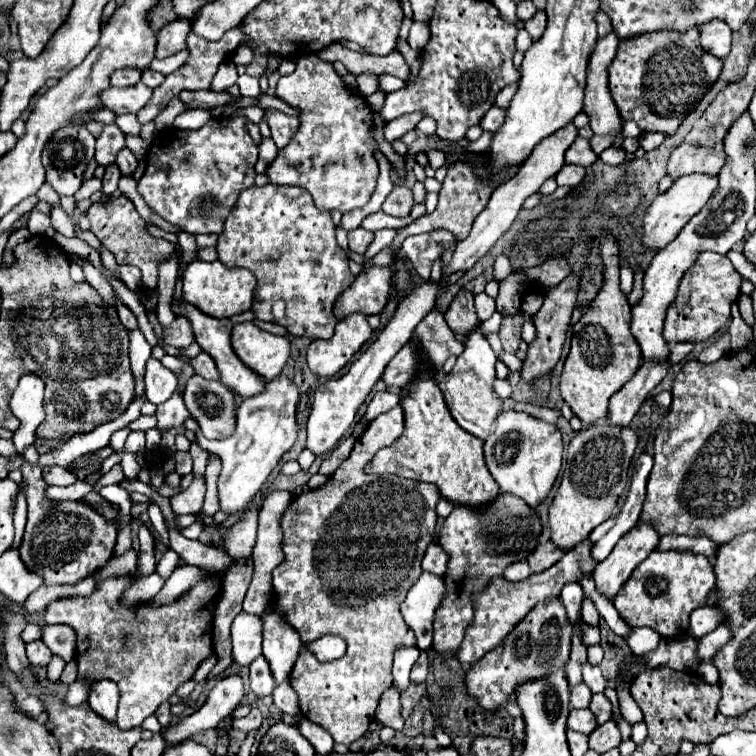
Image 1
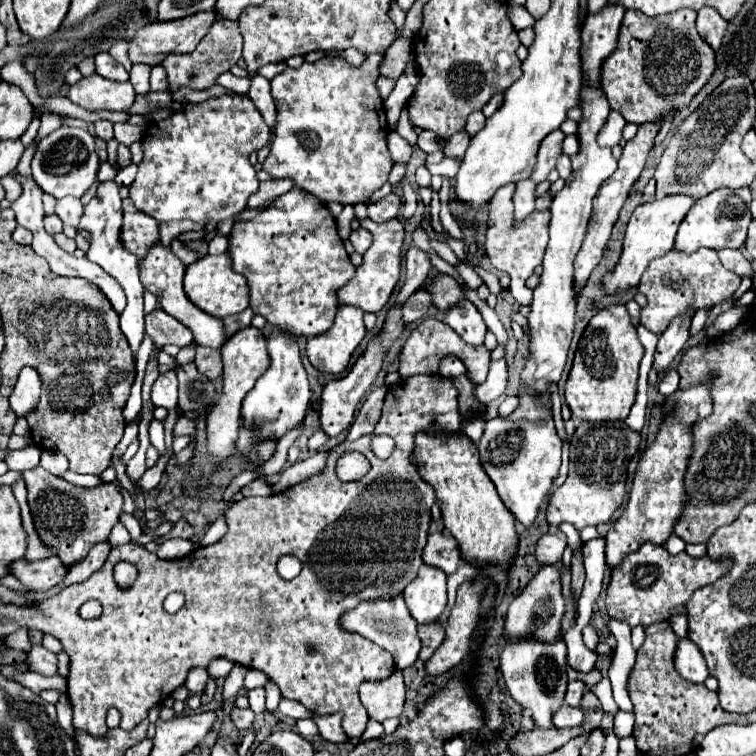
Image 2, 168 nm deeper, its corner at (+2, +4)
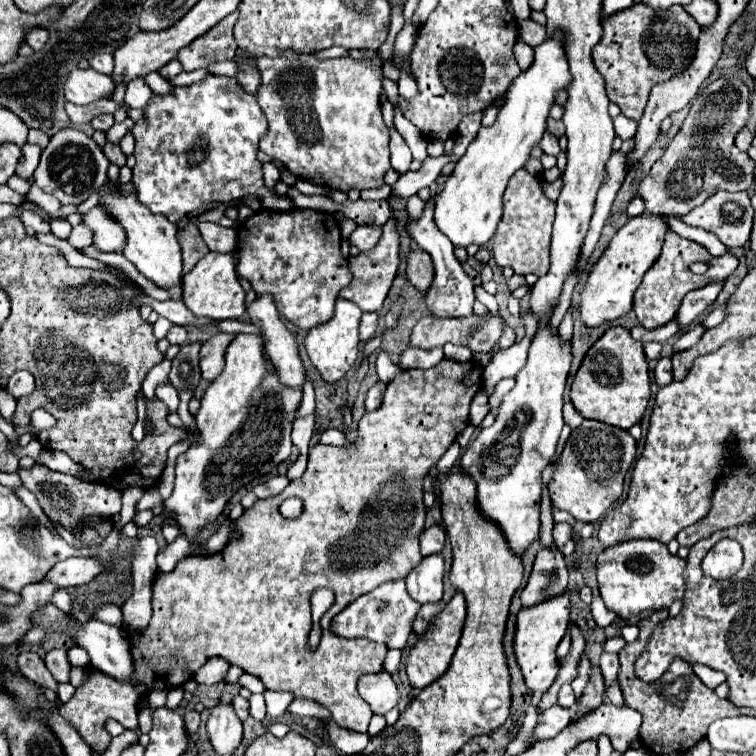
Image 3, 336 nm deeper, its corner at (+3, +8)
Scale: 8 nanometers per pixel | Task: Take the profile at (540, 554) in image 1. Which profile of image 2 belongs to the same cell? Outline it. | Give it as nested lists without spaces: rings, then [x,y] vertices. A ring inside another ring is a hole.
[[[551,530],[539,538],[537,548],[535,548],[535,558],[541,566],[557,564],[563,556],[565,546],[567,546],[565,534],[561,530]]]

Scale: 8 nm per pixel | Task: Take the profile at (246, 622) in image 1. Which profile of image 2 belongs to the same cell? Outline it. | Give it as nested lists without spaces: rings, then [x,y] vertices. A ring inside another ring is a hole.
[[[218,658],[207,666],[207,672],[209,672],[209,676],[213,676],[213,678],[221,678],[221,676],[227,676],[233,666],[235,666],[235,662],[225,658]]]

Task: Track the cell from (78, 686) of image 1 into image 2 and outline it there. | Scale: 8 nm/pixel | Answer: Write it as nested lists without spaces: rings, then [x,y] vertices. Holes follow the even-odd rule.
[[[61,694],[59,702],[57,702],[55,706],[57,706],[57,718],[59,718],[61,728],[63,728],[69,736],[73,736],[73,734],[71,734],[71,730],[73,730],[73,724],[71,724],[71,718],[73,718],[73,706],[71,706],[69,696],[67,696],[67,694]]]

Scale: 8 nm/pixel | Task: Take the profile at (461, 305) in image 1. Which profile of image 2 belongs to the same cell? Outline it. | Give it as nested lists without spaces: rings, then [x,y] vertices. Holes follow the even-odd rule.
[[[447,274],[439,276],[439,278],[429,286],[429,292],[433,294],[433,304],[435,304],[437,310],[441,310],[443,314],[445,314],[449,308],[453,308],[453,304],[455,304],[457,300],[465,300],[465,292],[463,292],[461,284],[459,284],[455,278],[447,276]]]

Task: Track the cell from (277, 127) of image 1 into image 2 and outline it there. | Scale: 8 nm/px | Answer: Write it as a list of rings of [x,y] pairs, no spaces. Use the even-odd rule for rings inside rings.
[[[253,76],[251,80],[251,88],[249,88],[249,98],[253,100],[253,104],[257,106],[257,110],[261,112],[263,120],[267,122],[267,126],[273,130],[277,120],[275,120],[275,104],[273,104],[273,96],[271,96],[271,88],[269,88],[269,80],[263,76]]]

